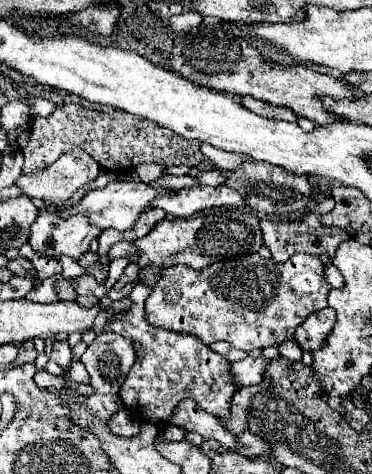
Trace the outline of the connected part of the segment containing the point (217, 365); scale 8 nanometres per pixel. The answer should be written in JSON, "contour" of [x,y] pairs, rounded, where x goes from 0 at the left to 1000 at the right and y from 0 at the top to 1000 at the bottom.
{"contour":[[[360,608],[349,629],[360,633],[339,675],[296,679],[290,688],[328,705],[333,713],[382,730],[387,751],[360,764],[339,802],[323,819],[323,840],[333,865],[366,878],[376,890],[403,890],[414,899],[446,899],[468,873],[478,848],[516,840],[532,848],[543,865],[575,873],[591,886],[618,882],[618,848],[640,814],[629,814],[629,793],[618,789],[618,764],[543,726],[532,713],[489,700],[452,700],[435,692],[414,692],[387,671],[387,629],[398,616],[387,608]]]}

